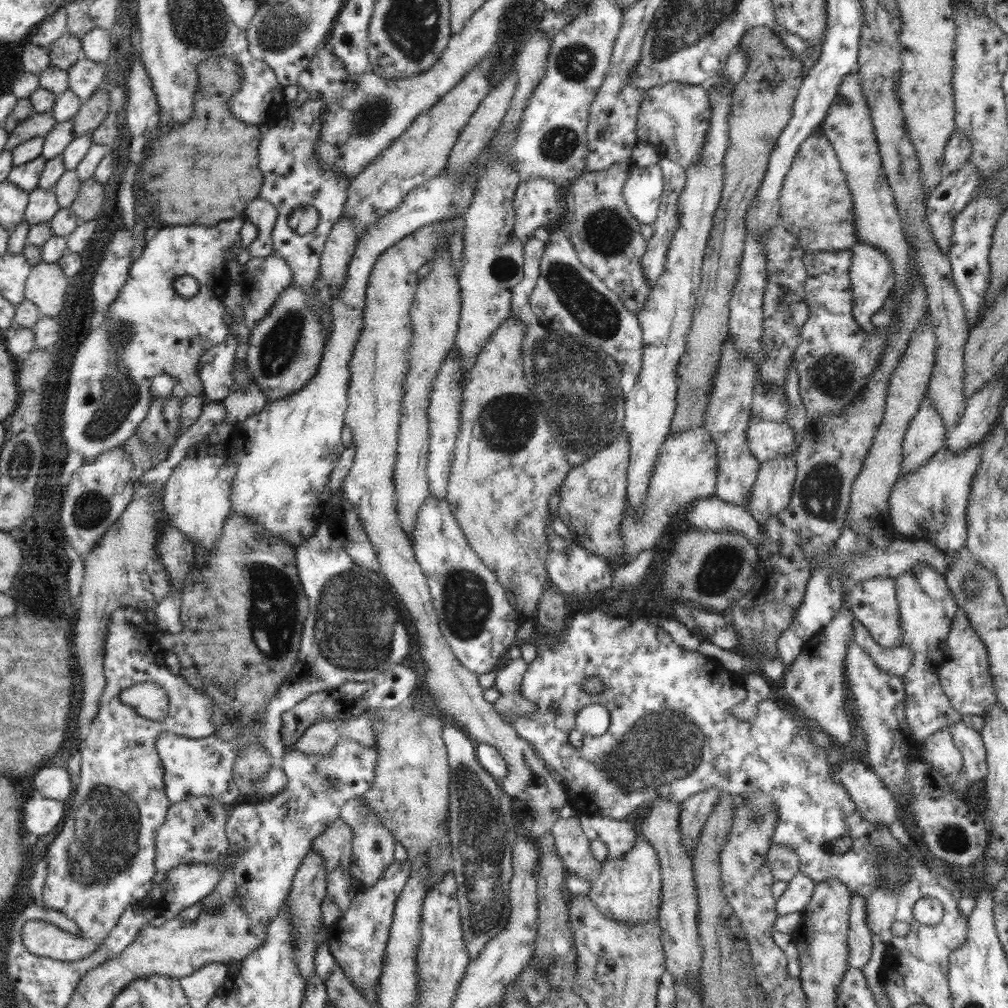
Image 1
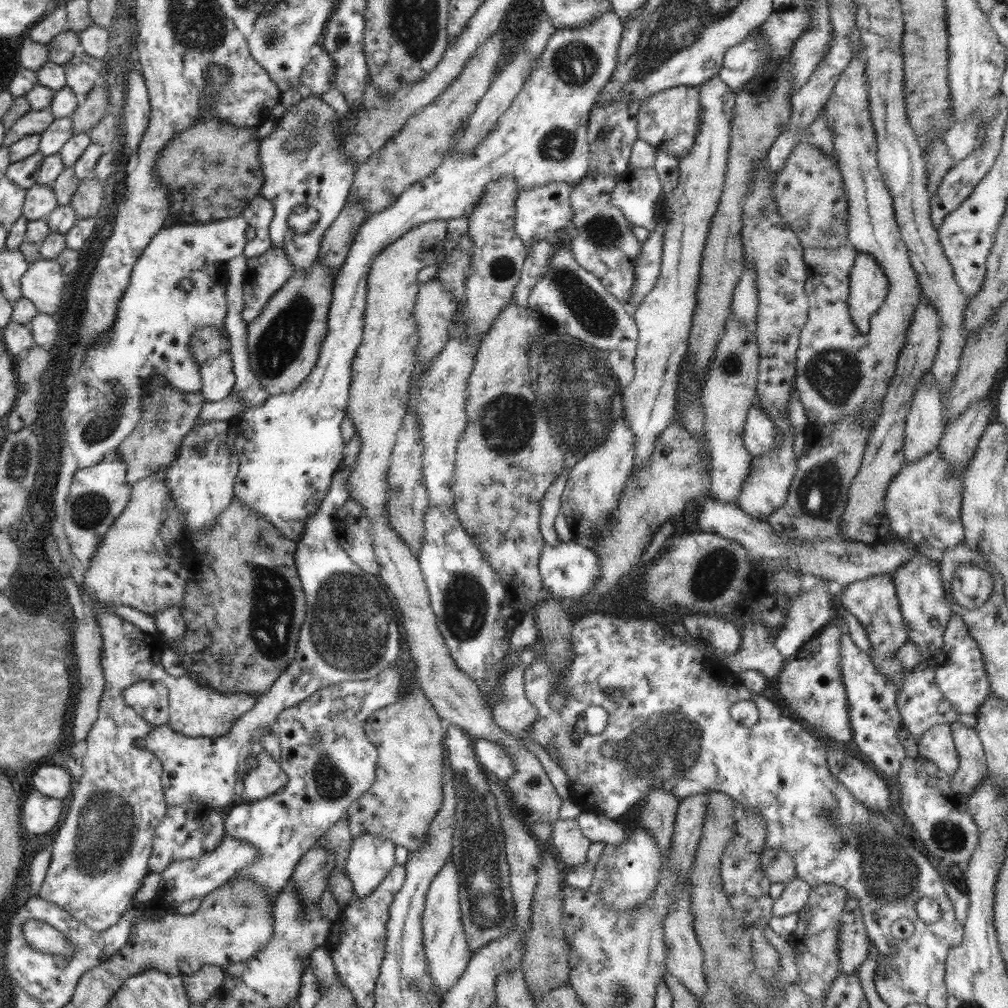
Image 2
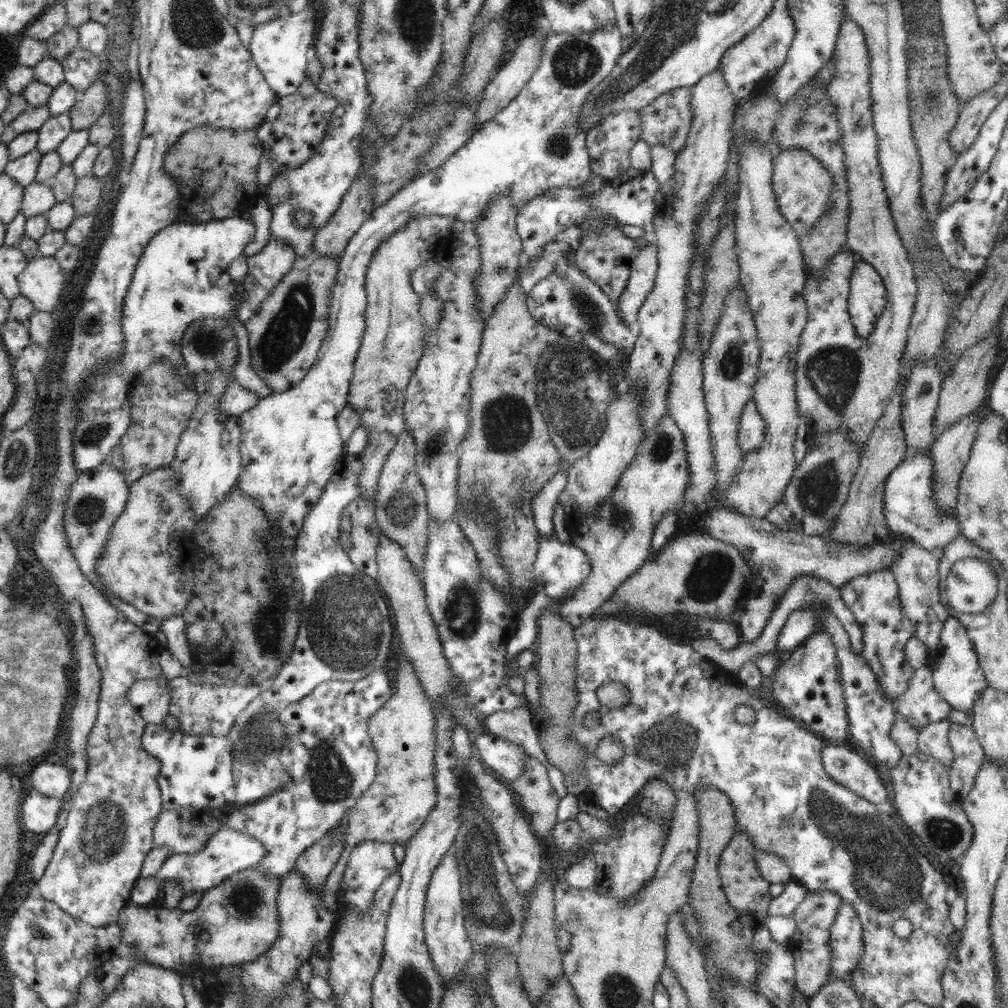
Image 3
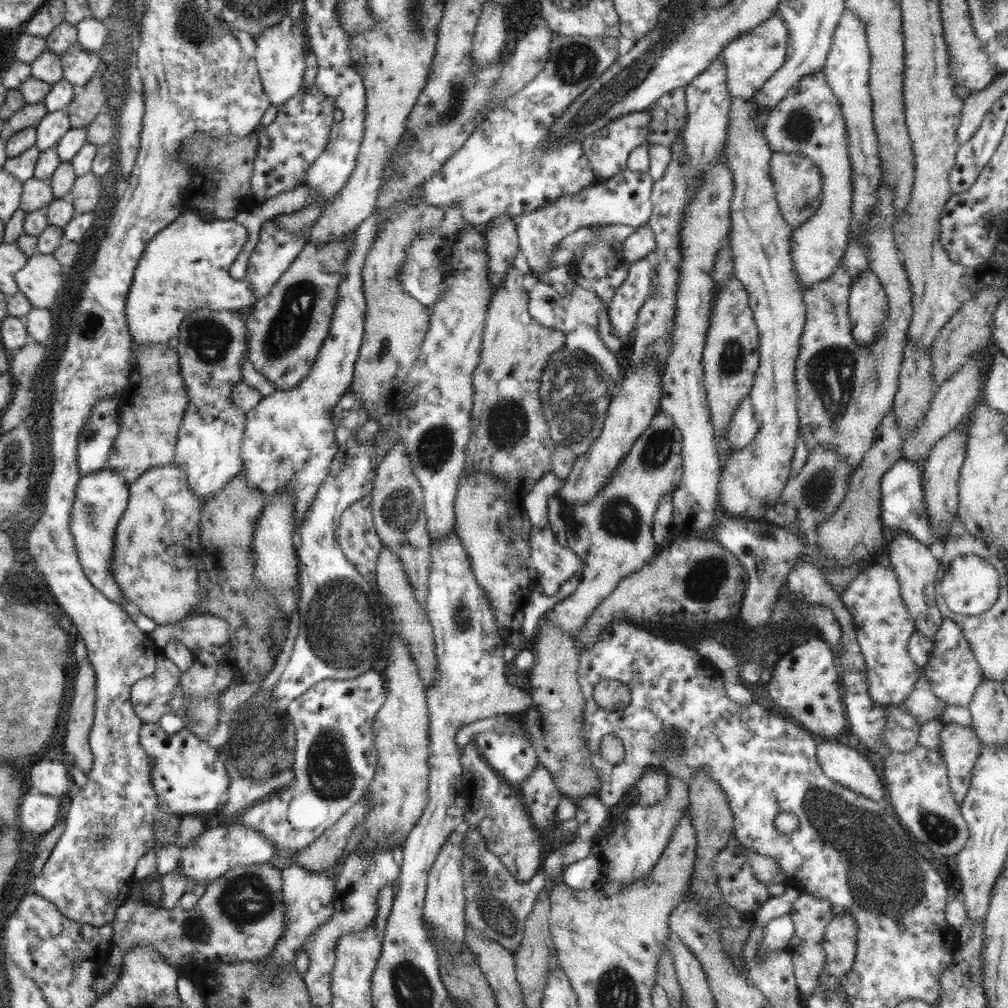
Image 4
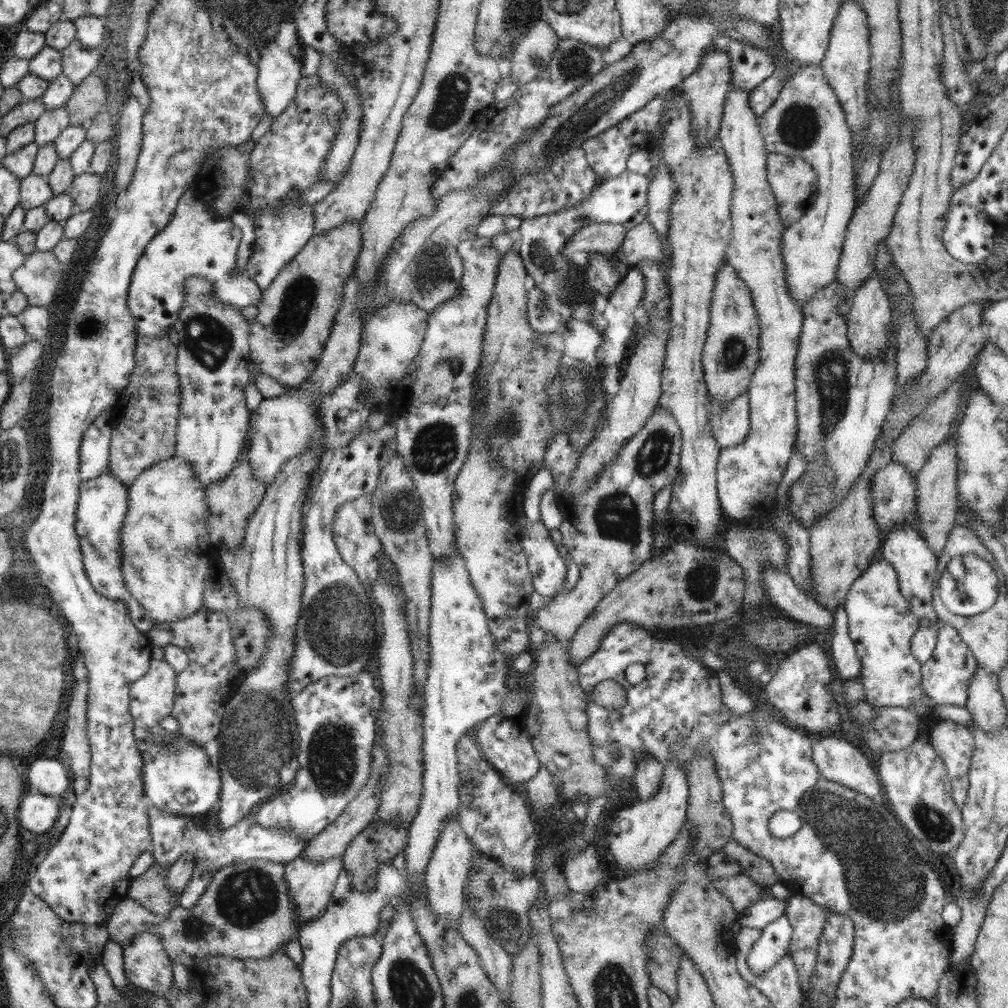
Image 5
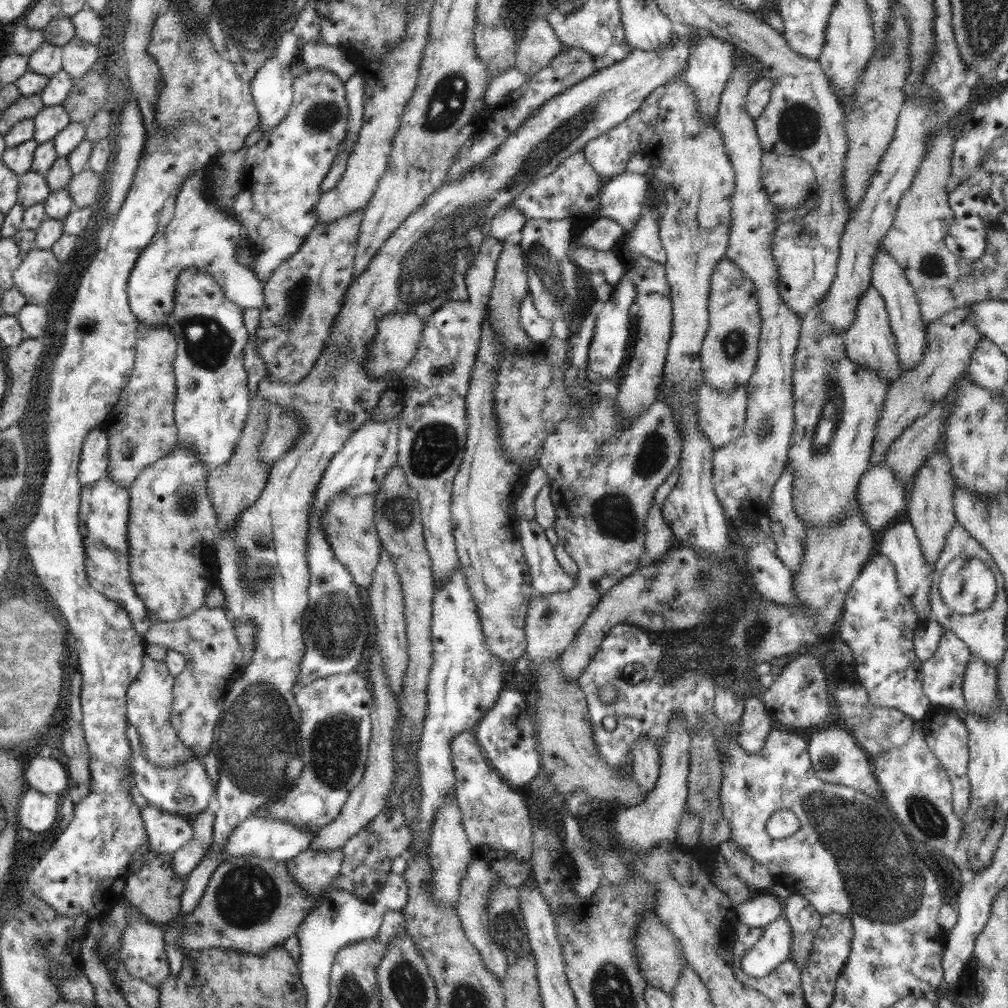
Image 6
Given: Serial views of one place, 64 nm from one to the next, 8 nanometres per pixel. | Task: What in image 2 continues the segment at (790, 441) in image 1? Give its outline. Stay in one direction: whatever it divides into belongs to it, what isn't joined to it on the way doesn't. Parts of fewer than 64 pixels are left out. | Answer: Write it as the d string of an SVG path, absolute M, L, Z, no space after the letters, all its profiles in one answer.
M754 401L743 430L746 450L753 457L769 453L779 443L780 435L779 428L761 410L758 401Z

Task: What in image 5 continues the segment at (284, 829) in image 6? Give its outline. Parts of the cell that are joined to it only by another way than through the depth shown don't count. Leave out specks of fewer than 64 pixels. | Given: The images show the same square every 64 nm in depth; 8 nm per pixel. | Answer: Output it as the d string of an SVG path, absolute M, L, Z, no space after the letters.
M153 809L149 816L149 829L150 852L153 854L154 862L168 869L181 854L190 853L194 857L197 873L214 874L223 866L256 859L285 864L300 857L305 847L293 832L260 826L248 817L228 827L228 830L216 830L215 834L208 834L200 826L191 824L188 817Z

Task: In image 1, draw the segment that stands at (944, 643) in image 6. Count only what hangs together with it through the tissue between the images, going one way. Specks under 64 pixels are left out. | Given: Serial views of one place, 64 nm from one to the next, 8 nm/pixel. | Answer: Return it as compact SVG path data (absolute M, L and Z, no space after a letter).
M961 608L952 620L947 638L945 661L941 663L937 673L944 694L952 703L954 710L960 714L983 716L988 709L997 704L986 645L972 629L968 615Z

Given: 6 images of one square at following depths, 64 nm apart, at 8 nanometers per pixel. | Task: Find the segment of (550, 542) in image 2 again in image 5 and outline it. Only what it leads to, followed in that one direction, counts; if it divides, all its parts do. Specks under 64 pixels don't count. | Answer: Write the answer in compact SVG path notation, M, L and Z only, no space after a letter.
M542 467L538 469L532 476L530 483L524 493L522 501L522 517L523 519L530 522L541 522L540 515L540 503L544 493L547 490L553 490L554 488L554 479L550 474L550 471Z

